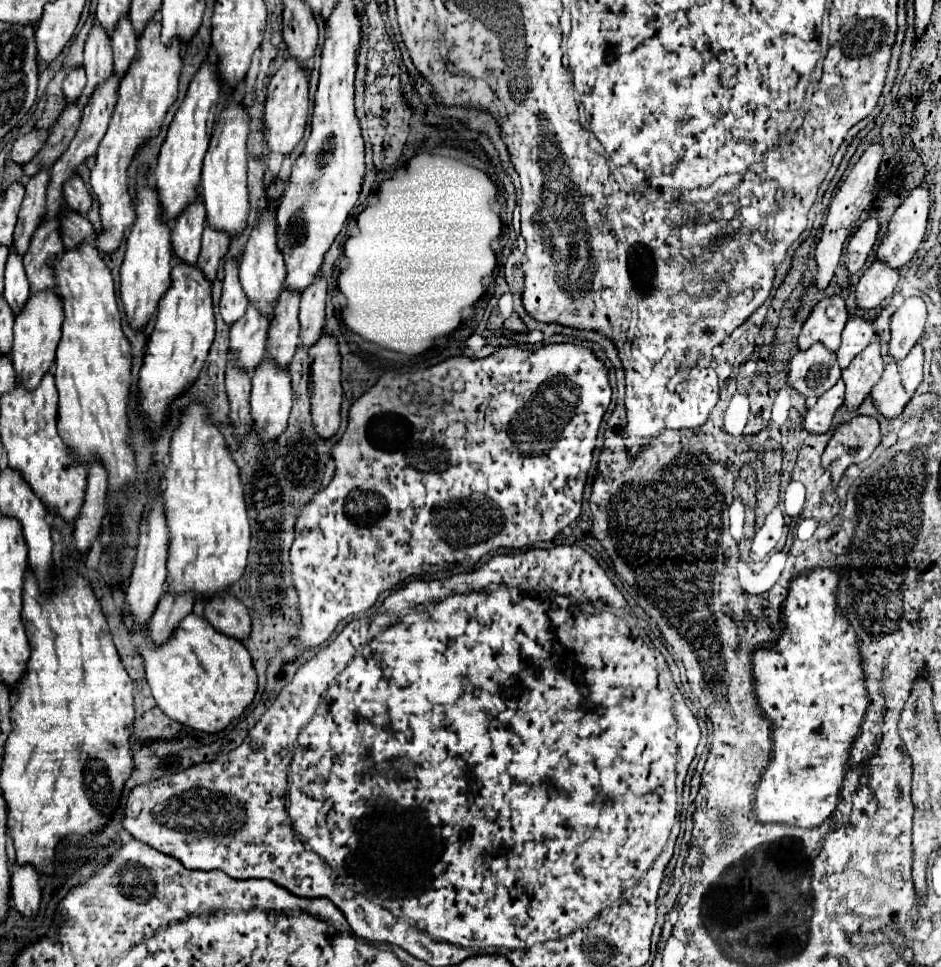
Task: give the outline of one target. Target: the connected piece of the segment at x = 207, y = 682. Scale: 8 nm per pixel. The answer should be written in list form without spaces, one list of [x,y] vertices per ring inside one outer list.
[[[190,614],[180,622],[176,636],[164,648],[152,648],[144,628],[132,628],[132,640],[144,658],[146,680],[152,688],[156,704],[172,720],[198,732],[216,734],[254,702],[258,690],[252,658],[242,642],[220,636],[208,620]]]

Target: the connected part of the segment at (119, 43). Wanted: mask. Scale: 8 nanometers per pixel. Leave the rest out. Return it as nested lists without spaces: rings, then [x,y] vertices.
[[[128,16],[120,20],[120,28],[112,34],[112,52],[114,52],[114,72],[118,82],[122,82],[128,66],[132,64],[132,56],[136,54],[136,34],[132,32],[132,24]]]

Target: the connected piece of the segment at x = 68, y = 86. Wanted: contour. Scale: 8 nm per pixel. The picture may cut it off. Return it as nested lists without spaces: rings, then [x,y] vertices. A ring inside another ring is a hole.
[[[80,66],[80,68],[72,70],[72,72],[66,76],[66,80],[64,80],[66,100],[68,100],[68,102],[74,102],[74,100],[80,96],[84,84],[86,84],[86,72],[84,72],[84,68]]]

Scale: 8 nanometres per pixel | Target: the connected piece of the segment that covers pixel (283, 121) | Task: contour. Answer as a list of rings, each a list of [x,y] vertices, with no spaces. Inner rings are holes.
[[[290,56],[284,60],[282,68],[270,78],[266,88],[266,100],[264,100],[264,122],[262,122],[262,136],[270,152],[290,154],[296,144],[300,142],[308,118],[308,78],[306,72],[300,72],[296,68],[296,60],[290,60]]]

